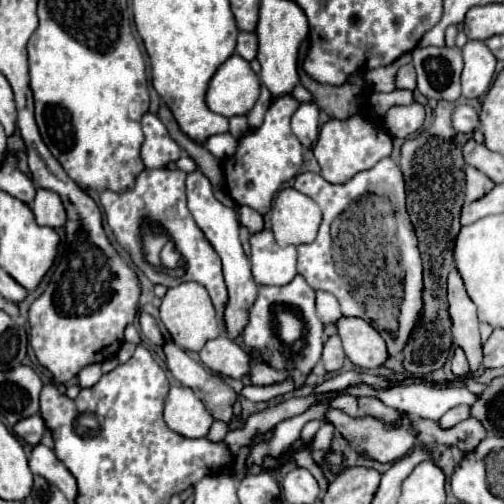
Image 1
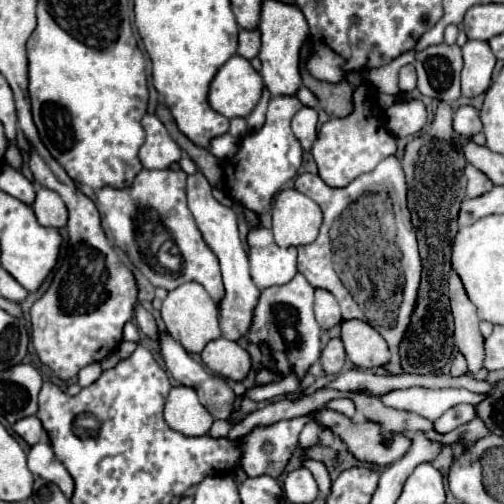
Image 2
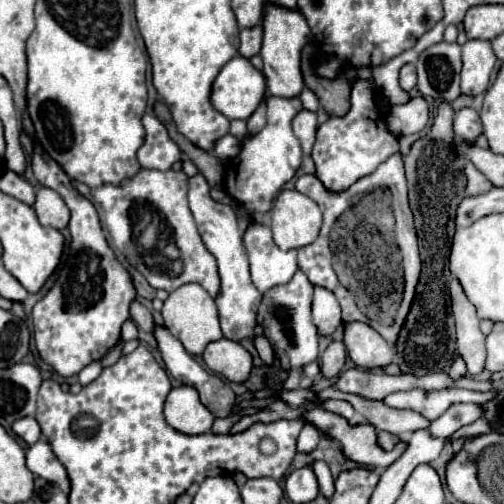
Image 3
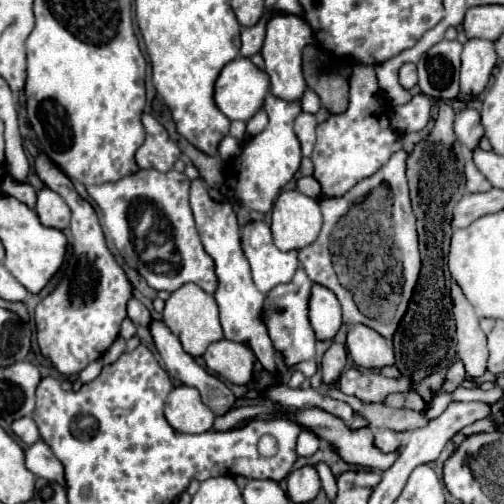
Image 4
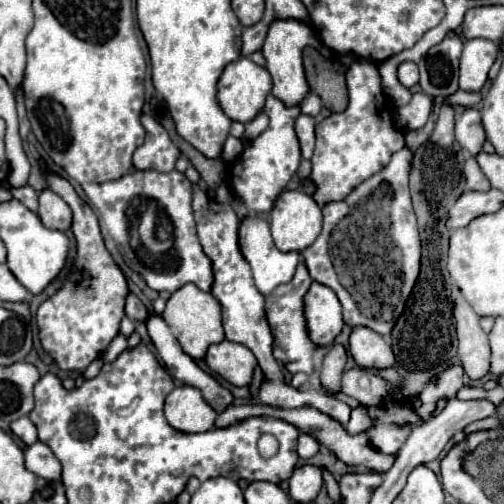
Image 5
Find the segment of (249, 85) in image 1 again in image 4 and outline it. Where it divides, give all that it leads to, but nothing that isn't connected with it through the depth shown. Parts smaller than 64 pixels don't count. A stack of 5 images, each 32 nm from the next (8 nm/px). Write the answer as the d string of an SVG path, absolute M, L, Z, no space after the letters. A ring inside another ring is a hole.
M238 56L236 60L228 62L216 82L216 94L214 100L218 104L218 108L230 118L230 120L242 120L248 122L262 106L264 106L264 98L270 90L270 78L264 70L260 70L258 66L254 66L250 62L250 58Z

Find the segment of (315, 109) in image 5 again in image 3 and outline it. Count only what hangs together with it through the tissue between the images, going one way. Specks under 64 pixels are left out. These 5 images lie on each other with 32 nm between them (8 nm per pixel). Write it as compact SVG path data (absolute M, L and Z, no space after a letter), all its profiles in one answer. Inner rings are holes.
M304 88L304 92L300 94L300 100L302 100L302 106L306 110L310 110L310 112L316 112L318 110L318 96L312 90Z

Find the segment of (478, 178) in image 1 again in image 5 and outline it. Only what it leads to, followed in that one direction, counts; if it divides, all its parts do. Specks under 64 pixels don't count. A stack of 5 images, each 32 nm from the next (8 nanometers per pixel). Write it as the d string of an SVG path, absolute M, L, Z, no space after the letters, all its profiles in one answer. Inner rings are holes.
M474 158L466 160L466 188L468 190L482 190L482 192L490 190L488 178L484 176L484 172L480 170L480 166Z

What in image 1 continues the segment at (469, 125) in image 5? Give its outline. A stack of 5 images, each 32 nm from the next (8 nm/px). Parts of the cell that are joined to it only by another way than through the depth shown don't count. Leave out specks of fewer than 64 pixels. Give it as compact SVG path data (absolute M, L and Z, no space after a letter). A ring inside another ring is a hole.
M466 104L456 106L454 114L452 114L452 126L460 134L472 134L472 132L476 132L478 126L480 126L476 110L470 108L470 106L466 106Z

